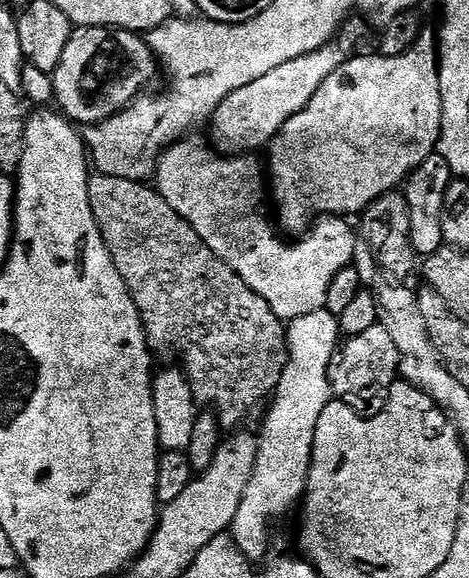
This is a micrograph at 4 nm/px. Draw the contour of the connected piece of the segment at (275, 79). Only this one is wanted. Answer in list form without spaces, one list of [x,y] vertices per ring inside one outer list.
[[[354,21],[343,22],[336,37],[316,52],[308,52],[308,56],[296,56],[296,60],[288,60],[288,64],[280,64],[280,68],[260,76],[260,80],[252,80],[252,84],[244,84],[244,88],[236,88],[236,92],[224,96],[209,119],[209,141],[226,156],[242,156],[253,151],[250,150],[253,146],[265,147],[272,142],[280,128],[292,120],[296,112],[304,109],[308,100],[312,100],[320,84],[328,80],[328,76],[332,76],[332,72],[336,72],[336,68],[340,68],[340,64],[344,64],[347,57],[357,51],[354,49],[365,36],[366,26]]]

